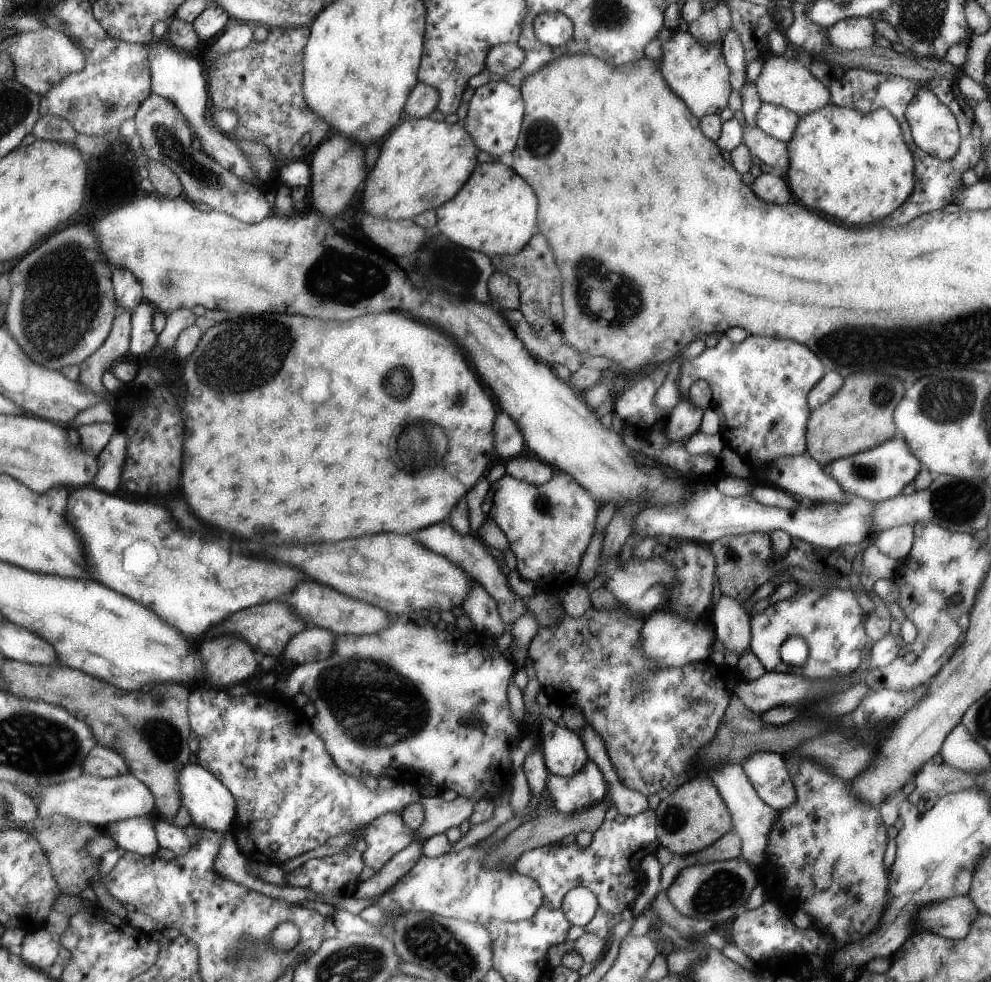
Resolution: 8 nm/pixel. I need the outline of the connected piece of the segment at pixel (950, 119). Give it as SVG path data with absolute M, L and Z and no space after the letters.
M924 86L915 89L914 98L907 108L906 115L911 125L911 136L914 139L914 143L923 151L930 153L930 156L938 157L942 160L950 160L959 151L962 136L955 113L943 101L936 98L930 88Z

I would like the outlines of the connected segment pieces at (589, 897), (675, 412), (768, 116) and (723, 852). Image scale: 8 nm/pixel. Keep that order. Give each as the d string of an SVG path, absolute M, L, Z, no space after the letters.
M586 887L572 888L562 898L562 911L571 925L586 926L598 914L598 897Z
M690 399L679 401L672 409L667 424L669 441L674 443L677 440L686 440L690 435L698 432L704 411Z
M762 102L755 124L770 136L787 143L795 136L799 117L786 107Z
M729 832L714 844L703 848L701 851L685 854L682 856L675 855L674 862L680 869L692 865L708 864L714 861L727 861L741 857L741 838L735 832Z

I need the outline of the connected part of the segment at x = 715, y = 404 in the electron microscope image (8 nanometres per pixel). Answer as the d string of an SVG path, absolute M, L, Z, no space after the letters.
M726 333L719 335L719 342L714 347L706 347L701 354L684 360L680 365L679 375L678 375L678 389L680 393L687 392L689 388L697 380L704 379L709 382L711 386L711 391L713 392L712 406L719 416L720 420L720 430L724 437L724 442L726 447L733 448L743 460L752 468L752 470L763 469L770 461L773 461L778 457L785 456L796 456L803 455L807 452L808 440L807 440L807 420L811 416L811 407L808 404L807 396L810 394L812 388L815 384L823 378L828 370L826 365L823 363L810 348L806 348L804 344L798 344L794 340L780 340L780 338L768 338L768 336L760 335L750 335L745 338L744 341L735 343L733 342Z

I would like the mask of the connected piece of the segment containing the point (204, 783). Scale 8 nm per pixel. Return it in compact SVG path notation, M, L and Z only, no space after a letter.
M188 763L179 773L179 791L184 806L190 813L192 823L202 829L210 829L223 833L236 832L237 804L235 797L227 785L214 776L207 768L199 763Z

